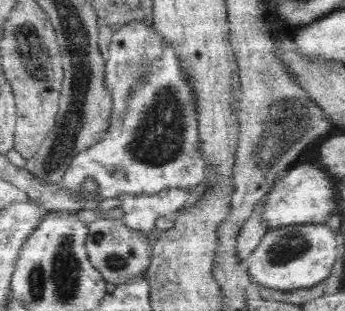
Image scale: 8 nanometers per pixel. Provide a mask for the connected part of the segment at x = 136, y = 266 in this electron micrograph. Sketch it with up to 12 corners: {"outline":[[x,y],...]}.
{"outline":[[115,218],[88,226],[93,267],[115,285],[147,273],[153,246]]}

